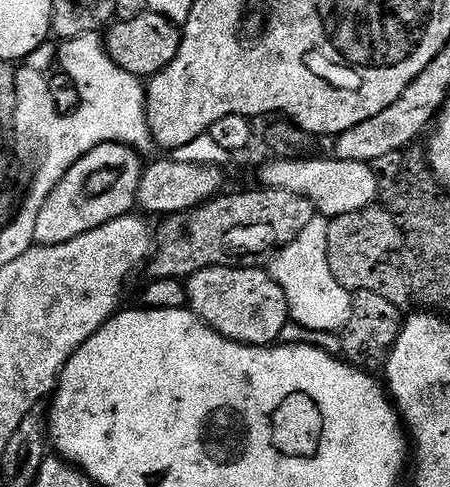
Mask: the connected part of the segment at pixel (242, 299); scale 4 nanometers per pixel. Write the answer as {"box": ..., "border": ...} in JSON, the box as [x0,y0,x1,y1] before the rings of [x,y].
{"box":[186,267,291,348],"border":[[[262,267],[253,268],[206,268],[186,277],[187,302],[190,311],[200,320],[207,323],[208,328],[221,334],[227,340],[235,340],[238,344],[252,344],[258,348],[274,345],[280,339],[289,322],[291,311],[285,298],[285,290],[271,277],[270,271]]]}

